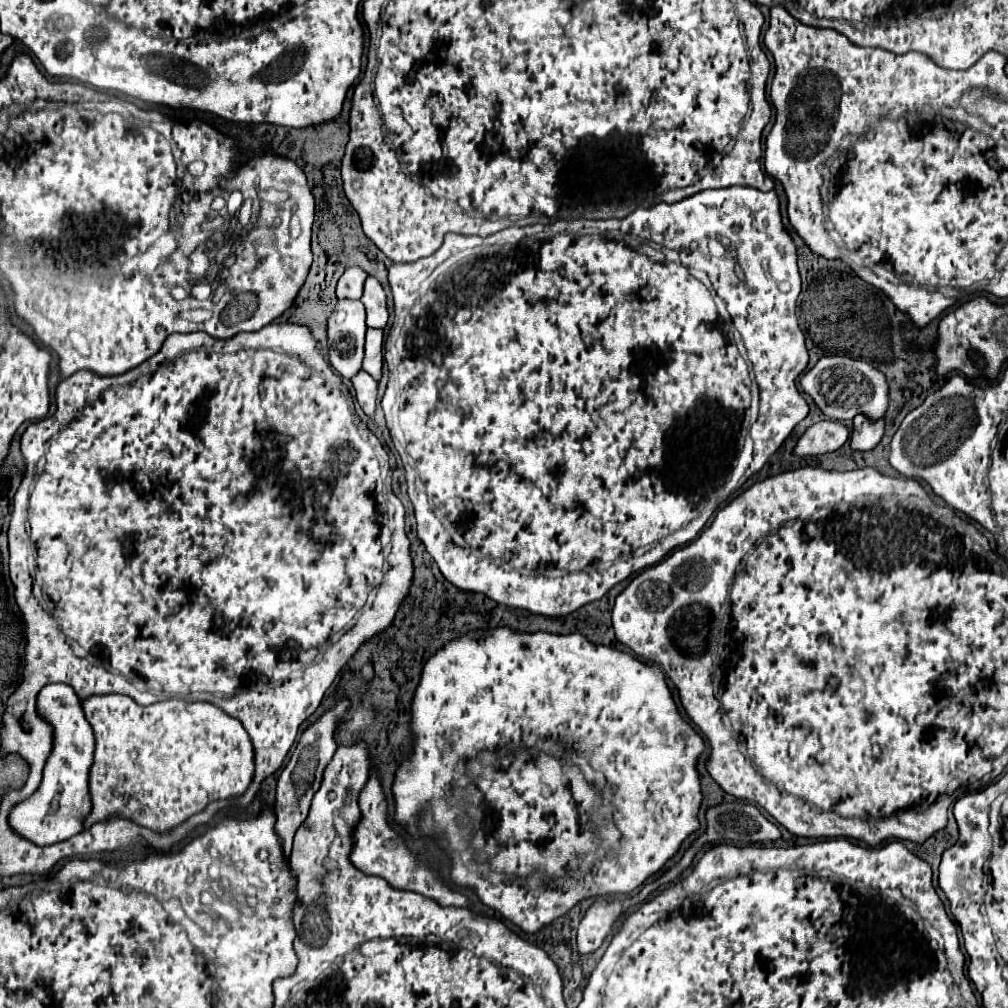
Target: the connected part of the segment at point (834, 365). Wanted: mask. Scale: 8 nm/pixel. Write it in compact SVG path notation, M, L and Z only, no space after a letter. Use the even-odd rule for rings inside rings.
M823 356L807 374L803 374L801 386L831 420L853 420L855 414L865 414L877 420L887 410L885 376L863 360L853 360L847 356Z

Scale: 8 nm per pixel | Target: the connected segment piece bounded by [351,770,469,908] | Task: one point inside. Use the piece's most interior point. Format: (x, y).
(397, 865)

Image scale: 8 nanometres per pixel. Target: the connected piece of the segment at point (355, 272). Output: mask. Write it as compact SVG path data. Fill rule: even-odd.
M349 266L337 282L337 298L361 298L365 278L365 270L361 270L359 266Z

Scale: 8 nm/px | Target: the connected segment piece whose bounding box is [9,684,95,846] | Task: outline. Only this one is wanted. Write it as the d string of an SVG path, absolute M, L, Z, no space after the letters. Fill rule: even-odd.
M49 684L41 688L37 696L37 712L43 720L53 724L53 752L43 768L43 780L29 800L13 806L9 812L9 826L13 832L25 836L25 840L37 846L57 844L69 840L71 836L83 830L83 818L91 812L89 800L89 768L93 764L93 730L85 720L85 714L79 706L79 698L67 684Z

